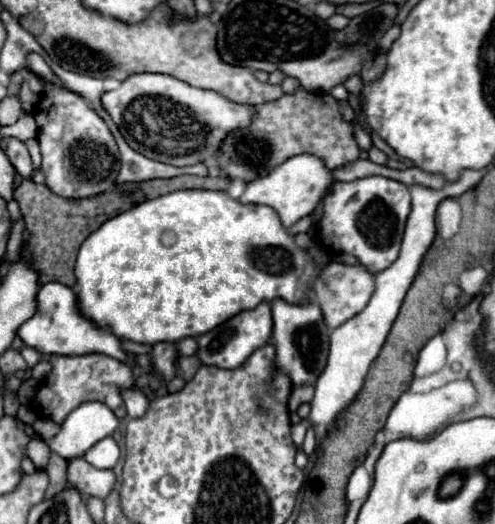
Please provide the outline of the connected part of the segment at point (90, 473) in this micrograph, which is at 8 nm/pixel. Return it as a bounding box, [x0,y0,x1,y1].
[67,457,115,499]

